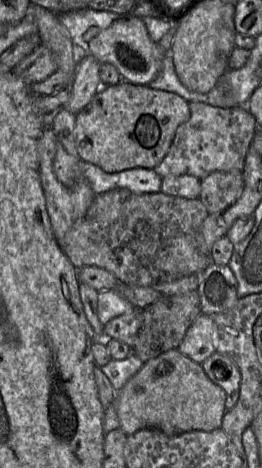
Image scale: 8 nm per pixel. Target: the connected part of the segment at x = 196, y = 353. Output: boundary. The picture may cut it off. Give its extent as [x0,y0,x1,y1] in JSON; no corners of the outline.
[177,315,216,363]

